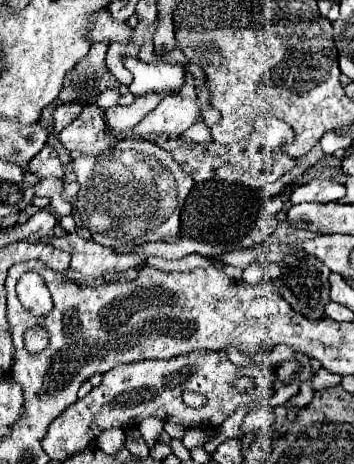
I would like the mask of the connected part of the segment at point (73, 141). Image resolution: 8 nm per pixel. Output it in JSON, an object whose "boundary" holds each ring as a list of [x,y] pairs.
{"boundary":[[[86,105],[84,111],[58,133],[58,139],[68,151],[96,155],[118,139],[128,139],[128,133],[132,131],[126,131],[122,137],[112,137],[112,133],[104,129],[104,111],[94,105]]]}

